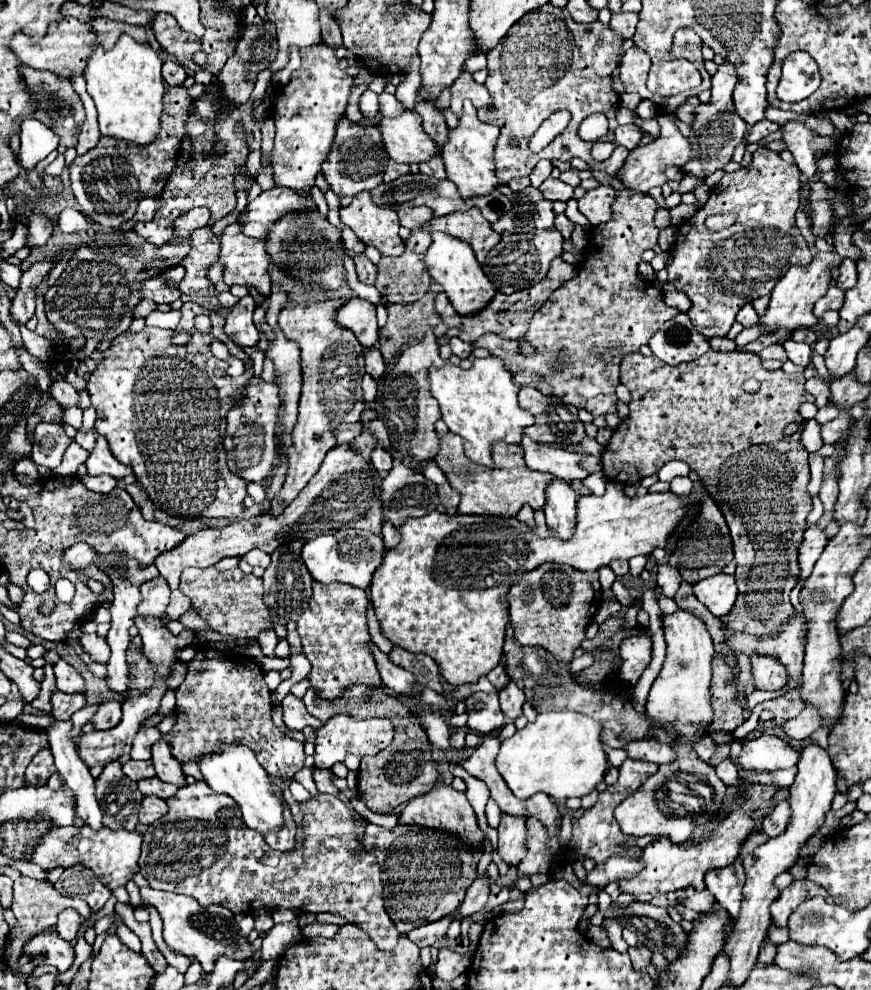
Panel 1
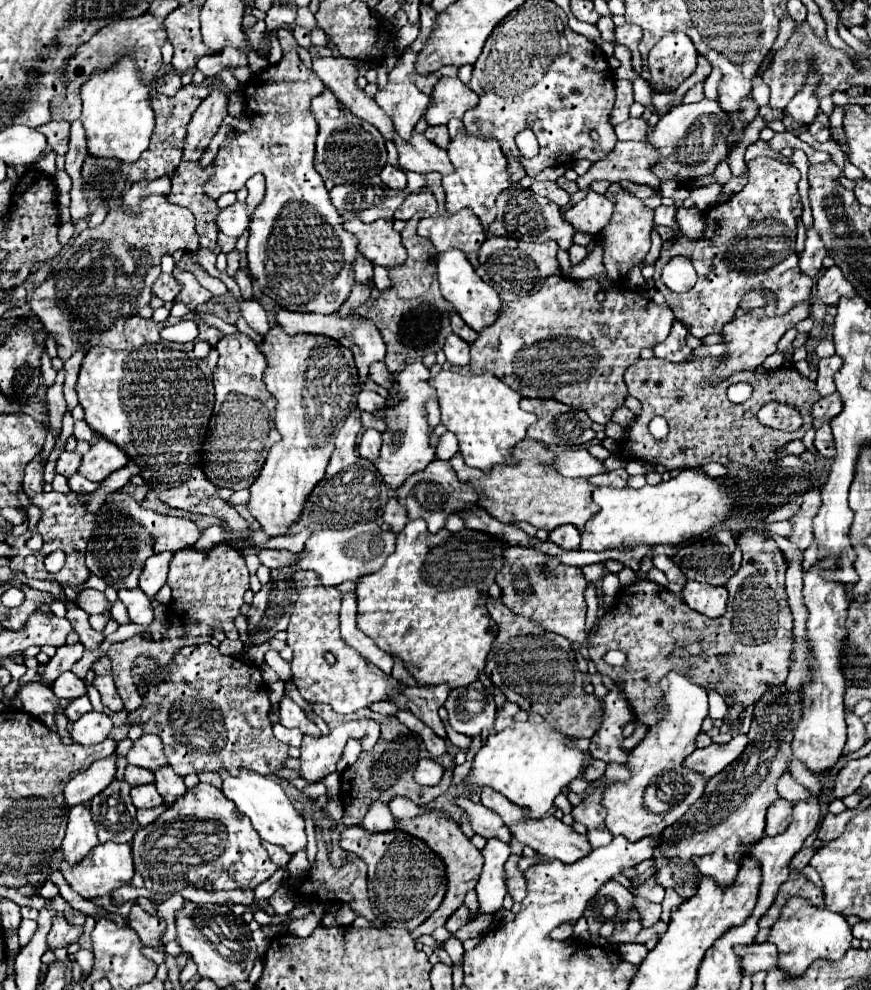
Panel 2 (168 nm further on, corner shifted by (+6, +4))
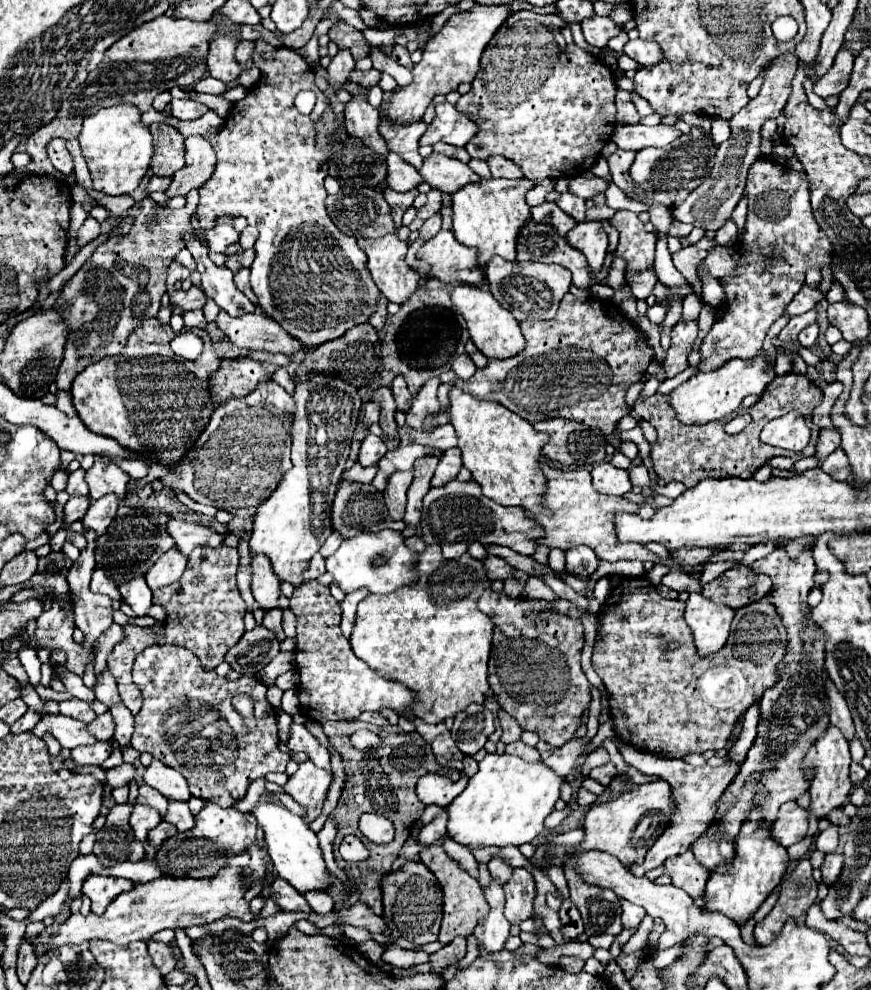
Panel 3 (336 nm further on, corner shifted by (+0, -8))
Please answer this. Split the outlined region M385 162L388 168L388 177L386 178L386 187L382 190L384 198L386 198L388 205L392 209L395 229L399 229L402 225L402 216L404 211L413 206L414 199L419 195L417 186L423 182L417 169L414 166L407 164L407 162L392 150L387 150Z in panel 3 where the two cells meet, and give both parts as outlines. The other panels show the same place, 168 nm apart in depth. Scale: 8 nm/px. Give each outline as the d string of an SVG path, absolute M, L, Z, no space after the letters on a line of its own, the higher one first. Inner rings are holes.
M387 150L385 162L388 168L386 186L395 192L406 192L417 188L423 182L417 169L392 150Z
M385 187L383 190L384 198L386 198L388 205L392 209L395 229L399 229L402 225L402 216L404 211L413 206L414 199L419 195L418 189L413 188L406 192L395 192L389 187Z

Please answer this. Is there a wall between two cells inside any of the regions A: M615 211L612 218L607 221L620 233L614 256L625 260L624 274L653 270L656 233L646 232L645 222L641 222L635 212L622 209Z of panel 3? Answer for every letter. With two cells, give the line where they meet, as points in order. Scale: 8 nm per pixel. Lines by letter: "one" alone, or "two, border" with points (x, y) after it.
A: one

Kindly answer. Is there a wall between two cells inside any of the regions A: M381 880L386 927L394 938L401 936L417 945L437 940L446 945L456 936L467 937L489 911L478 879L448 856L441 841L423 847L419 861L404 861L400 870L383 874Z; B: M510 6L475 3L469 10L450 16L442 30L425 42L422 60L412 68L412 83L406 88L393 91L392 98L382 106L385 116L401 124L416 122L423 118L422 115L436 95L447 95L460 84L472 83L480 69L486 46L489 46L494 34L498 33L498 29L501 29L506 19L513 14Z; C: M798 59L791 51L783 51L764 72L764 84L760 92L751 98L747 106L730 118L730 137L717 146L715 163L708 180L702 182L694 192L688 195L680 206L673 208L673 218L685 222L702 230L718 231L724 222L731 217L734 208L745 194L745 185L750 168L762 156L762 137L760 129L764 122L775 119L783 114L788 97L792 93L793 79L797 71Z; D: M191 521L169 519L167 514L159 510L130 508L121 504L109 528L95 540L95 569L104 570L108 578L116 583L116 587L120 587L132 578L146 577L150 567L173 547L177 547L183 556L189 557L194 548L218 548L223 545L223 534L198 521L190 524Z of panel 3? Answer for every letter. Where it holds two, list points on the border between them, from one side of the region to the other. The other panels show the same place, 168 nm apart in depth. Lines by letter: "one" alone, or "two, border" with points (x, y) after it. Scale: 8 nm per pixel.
A: two, border (419, 861), (437, 879), (443, 894), (442, 917), (437, 935), (438, 939)
B: one
C: one
D: two, border (169, 519), (163, 527), (173, 539), (175, 546)

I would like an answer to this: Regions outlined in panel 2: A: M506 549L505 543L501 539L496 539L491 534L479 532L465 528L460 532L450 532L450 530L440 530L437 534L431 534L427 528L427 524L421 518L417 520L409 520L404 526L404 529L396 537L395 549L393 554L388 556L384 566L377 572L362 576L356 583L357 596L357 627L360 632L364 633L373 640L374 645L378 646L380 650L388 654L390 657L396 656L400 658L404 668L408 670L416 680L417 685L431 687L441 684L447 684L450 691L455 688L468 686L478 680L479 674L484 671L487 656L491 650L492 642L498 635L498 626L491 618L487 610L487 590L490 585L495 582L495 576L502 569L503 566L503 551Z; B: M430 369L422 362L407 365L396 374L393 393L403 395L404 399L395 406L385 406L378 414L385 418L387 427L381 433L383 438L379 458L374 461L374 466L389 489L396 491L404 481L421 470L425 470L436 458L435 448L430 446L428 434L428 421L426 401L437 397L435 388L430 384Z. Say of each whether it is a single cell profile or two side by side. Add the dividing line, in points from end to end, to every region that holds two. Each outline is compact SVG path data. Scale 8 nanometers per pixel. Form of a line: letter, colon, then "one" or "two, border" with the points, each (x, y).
A: one
B: one

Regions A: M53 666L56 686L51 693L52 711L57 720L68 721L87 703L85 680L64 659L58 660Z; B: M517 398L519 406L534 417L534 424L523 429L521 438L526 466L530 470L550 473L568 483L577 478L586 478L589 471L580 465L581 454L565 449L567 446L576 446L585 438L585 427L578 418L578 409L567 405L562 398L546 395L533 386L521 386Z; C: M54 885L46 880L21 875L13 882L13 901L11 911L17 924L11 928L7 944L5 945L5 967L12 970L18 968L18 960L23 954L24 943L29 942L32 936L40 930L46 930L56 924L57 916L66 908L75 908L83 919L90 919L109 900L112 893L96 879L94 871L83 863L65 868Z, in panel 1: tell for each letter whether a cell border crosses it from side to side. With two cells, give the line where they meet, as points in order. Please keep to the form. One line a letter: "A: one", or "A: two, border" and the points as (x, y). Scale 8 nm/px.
A: two, border (54, 688), (62, 692), (83, 693)
B: two, border (523, 433), (525, 432), (539, 443), (550, 443), (564, 447)
C: two, border (53, 885), (63, 895), (83, 900), (92, 913)

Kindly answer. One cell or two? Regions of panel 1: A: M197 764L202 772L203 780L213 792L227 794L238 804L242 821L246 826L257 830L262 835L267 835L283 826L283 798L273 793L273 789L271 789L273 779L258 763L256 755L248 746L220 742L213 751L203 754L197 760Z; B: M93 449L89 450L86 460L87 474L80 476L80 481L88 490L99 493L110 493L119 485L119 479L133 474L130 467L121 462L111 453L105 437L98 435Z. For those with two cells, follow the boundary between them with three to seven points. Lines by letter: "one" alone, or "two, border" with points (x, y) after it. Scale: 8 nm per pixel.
A: one
B: two, border (87, 474), (109, 474), (117, 480)

